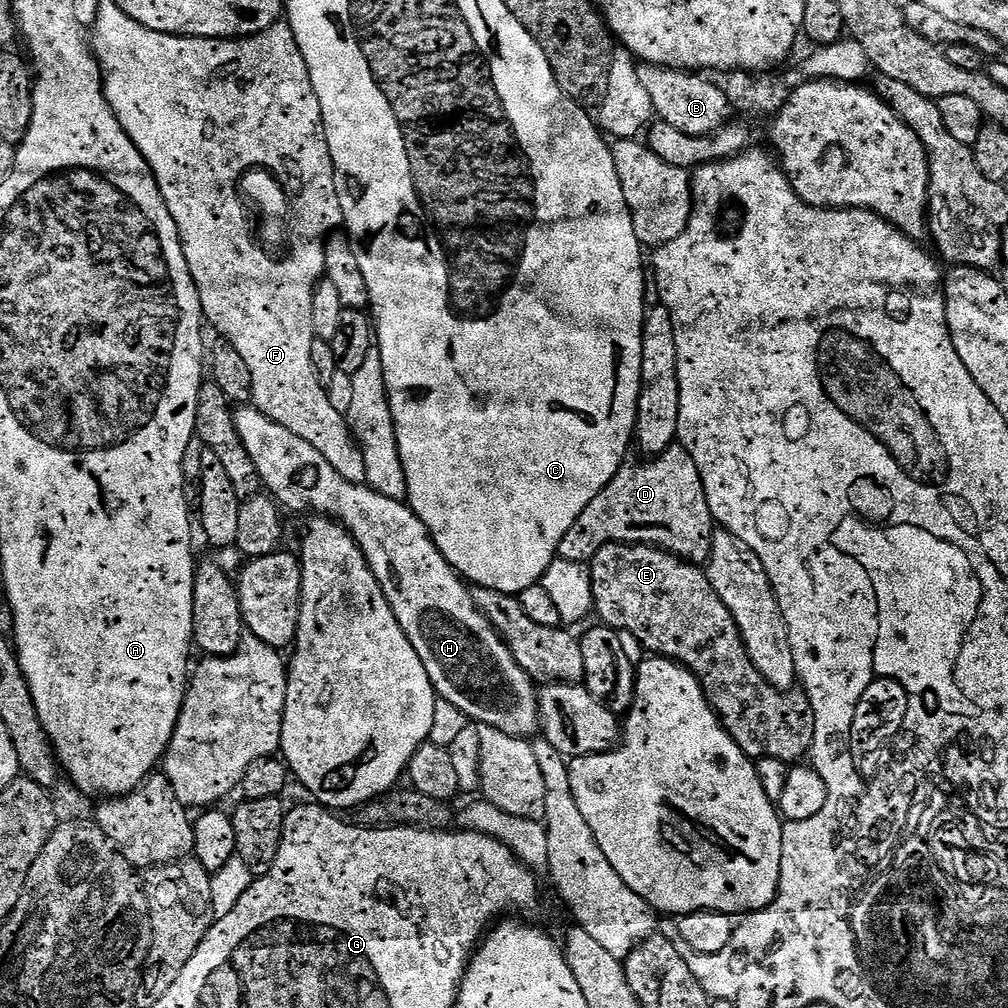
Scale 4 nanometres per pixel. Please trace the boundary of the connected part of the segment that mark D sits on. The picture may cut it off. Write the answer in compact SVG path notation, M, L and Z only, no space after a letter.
M679 442L667 448L662 454L651 458L629 458L624 465L610 478L610 482L582 514L578 514L578 522L566 530L566 538L560 543L559 559L587 564L607 544L650 544L663 546L667 551L681 556L683 560L697 566L704 566L711 554L711 540L714 521L710 502L706 502L706 490L702 486L702 474L698 474L698 465L694 458Z

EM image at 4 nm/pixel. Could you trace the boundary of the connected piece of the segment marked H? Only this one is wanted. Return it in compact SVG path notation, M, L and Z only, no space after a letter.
M240 406L235 409L235 413L238 438L242 438L242 446L246 446L250 453L267 495L289 513L323 514L329 520L335 520L352 535L354 542L358 542L390 602L390 610L394 610L394 618L398 618L398 626L402 626L406 638L410 638L410 646L414 646L418 658L422 658L422 666L426 666L426 674L430 674L430 682L437 697L456 706L469 721L477 725L486 724L514 736L535 737L541 731L537 681L532 680L530 674L522 670L522 666L518 666L514 654L510 654L496 628L476 609L469 585L453 570L450 562L442 558L426 526L407 503L386 498L386 494L378 494L367 483L350 482L350 478L326 462L326 458L322 458L322 454L318 454L318 450L314 450L306 438L298 438L298 434L266 418L266 414L259 412L256 407Z

